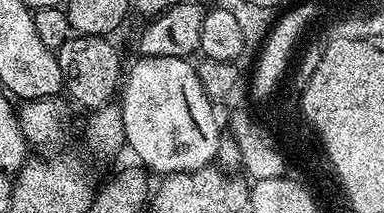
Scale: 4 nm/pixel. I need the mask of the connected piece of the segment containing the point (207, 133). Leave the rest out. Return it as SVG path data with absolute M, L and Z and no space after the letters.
M140 56L138 60L132 69L130 66L126 70L125 80L121 85L123 140L126 148L131 148L152 174L192 173L198 169L208 168L216 160L221 130L215 122L216 106L211 98L205 95L201 79L195 74L195 65L185 57Z

